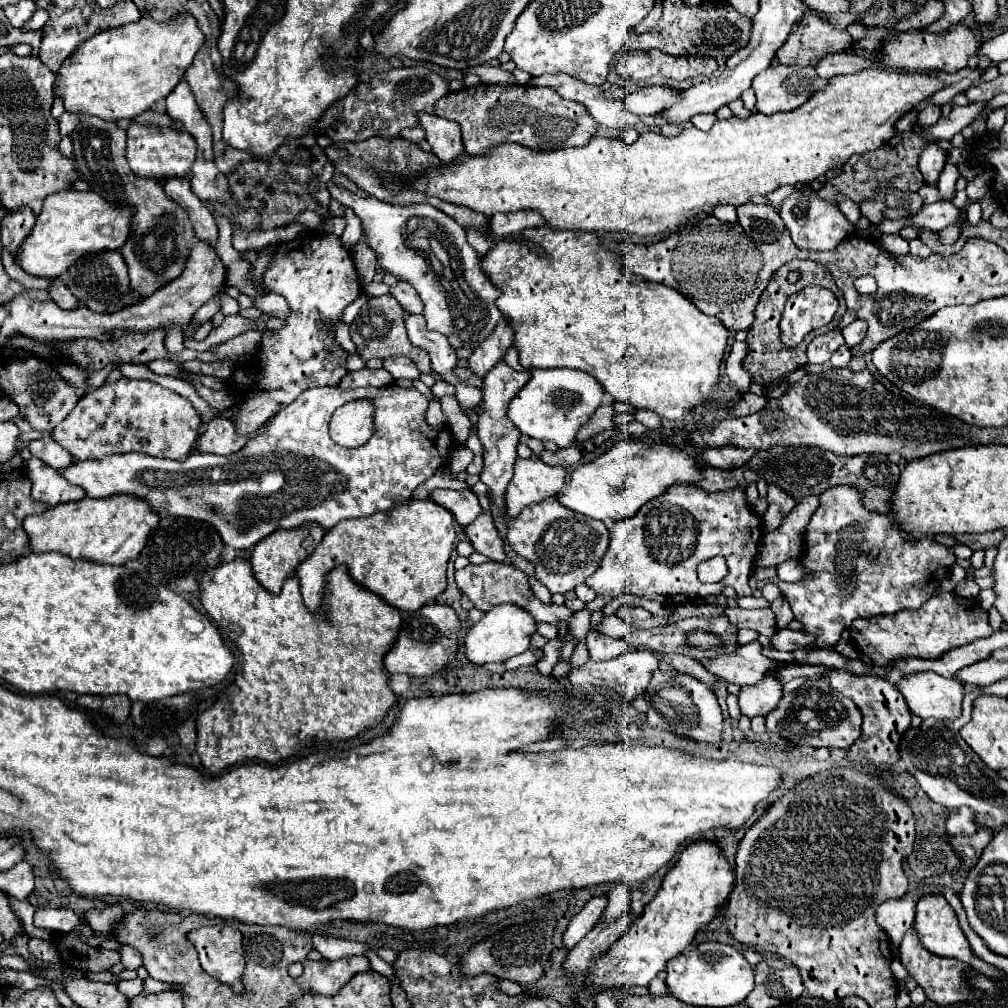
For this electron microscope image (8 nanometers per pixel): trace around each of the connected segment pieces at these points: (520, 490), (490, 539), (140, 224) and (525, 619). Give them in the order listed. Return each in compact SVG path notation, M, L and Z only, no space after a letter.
M539 457L517 459L515 475L505 491L505 507L511 517L517 517L523 507L557 495L565 485L565 469L545 465Z
M481 513L477 517L477 521L473 521L471 525L465 527L465 533L467 533L469 541L473 543L475 551L479 551L481 555L489 557L491 561L511 563L503 549L503 539L499 537L499 533L495 529L491 513Z
M81 115L81 123L71 133L73 139L73 161L81 179L89 181L91 191L99 193L115 205L129 205L135 211L133 217L133 237L121 247L121 255L129 267L129 281L133 293L139 297L149 297L165 283L173 281L185 269L185 261L193 247L193 225L187 213L173 203L157 179L139 177L131 171L125 157L127 133L113 121L103 121L99 117Z
M497 605L485 613L485 617L475 623L467 635L465 635L465 655L471 663L483 665L483 663L503 663L511 659L513 655L519 655L529 649L529 639L535 633L535 619L529 617L529 613L523 613L523 609L515 605Z

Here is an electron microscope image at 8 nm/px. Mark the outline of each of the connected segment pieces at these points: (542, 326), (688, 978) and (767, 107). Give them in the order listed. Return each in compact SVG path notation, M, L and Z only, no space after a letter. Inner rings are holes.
M543 225L525 229L517 239L495 243L481 259L481 267L503 291L495 303L513 327L523 367L581 369L601 381L615 401L651 409L663 419L681 419L689 409L711 399L729 331L717 317L701 313L677 289L639 279L627 273L621 261L615 251L603 249L601 239L591 231L555 231ZM527 243L545 247L545 255L535 253Z
M699 943L695 949L681 953L679 957L671 959L667 963L667 987L673 997L677 997L683 1003L695 1005L695 1007L729 1007L743 1003L745 997L753 991L753 967L747 963L747 959L731 945L727 943Z
M771 65L753 79L751 89L757 95L757 111L775 115L801 107L807 97L811 97L813 91L823 89L825 83L827 81L817 77L813 67Z

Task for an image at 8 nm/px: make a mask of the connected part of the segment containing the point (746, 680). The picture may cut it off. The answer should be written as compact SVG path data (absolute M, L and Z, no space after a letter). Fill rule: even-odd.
M751 641L743 647L739 647L735 653L731 655L717 655L713 659L703 659L701 665L711 671L713 675L717 675L719 679L723 681L729 681L729 683L737 683L737 685L755 685L759 681L763 681L767 675L775 677L777 681L781 683L787 683L791 679L797 679L797 677L803 677L803 679L821 679L823 675L827 675L831 671L831 667L825 667L825 665L801 665L801 663L777 663L769 657L765 657L761 653L761 643L759 641Z

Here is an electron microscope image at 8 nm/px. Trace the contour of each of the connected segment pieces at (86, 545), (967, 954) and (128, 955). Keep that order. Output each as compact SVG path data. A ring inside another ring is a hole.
M113 495L105 499L83 497L73 503L59 503L41 515L25 517L23 527L29 535L31 551L59 551L73 559L91 559L97 563L123 565L137 559L149 533L159 525L157 511L133 495Z
M933 893L933 895L925 895L917 901L917 909L915 909L915 929L919 931L919 937L925 945L925 949L929 949L931 953L939 955L939 957L953 957L959 959L967 965L977 967L979 959L973 955L969 941L965 939L959 923L957 923L957 915L951 909L951 905L947 903L947 899L941 893Z
M123 945L123 949L119 953L121 953L121 963L125 965L125 969L139 969L139 965L141 965L139 951L131 949L129 945Z

